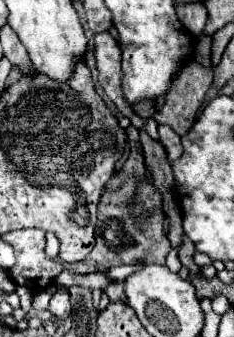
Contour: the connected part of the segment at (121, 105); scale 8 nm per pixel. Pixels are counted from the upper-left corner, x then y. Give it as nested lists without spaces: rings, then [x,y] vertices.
[[[95,33],[95,59],[97,59],[97,71],[99,71],[99,83],[105,91],[105,95],[115,103],[115,107],[139,129],[147,131],[153,139],[159,139],[157,135],[157,123],[145,123],[141,117],[135,115],[135,111],[123,101],[119,89],[121,89],[121,53],[119,43],[107,33]]]

